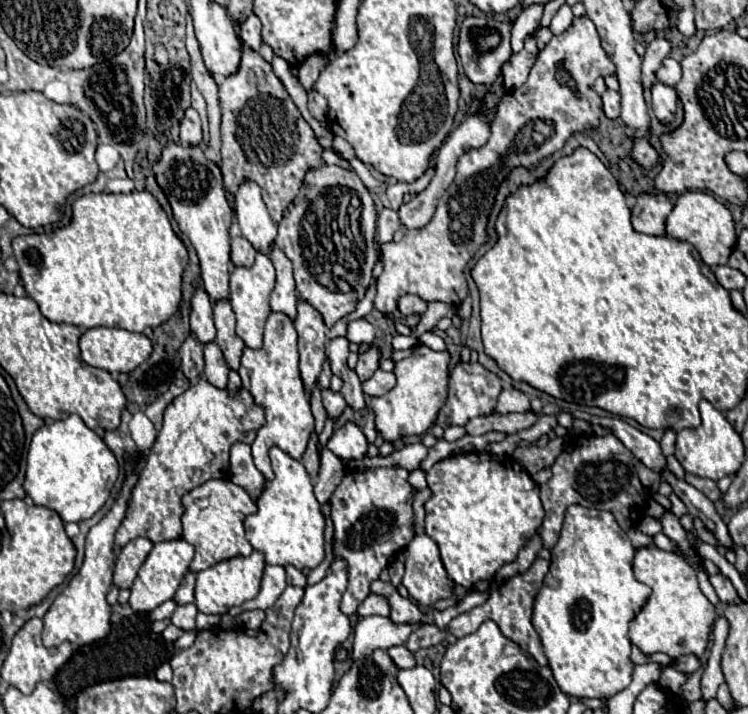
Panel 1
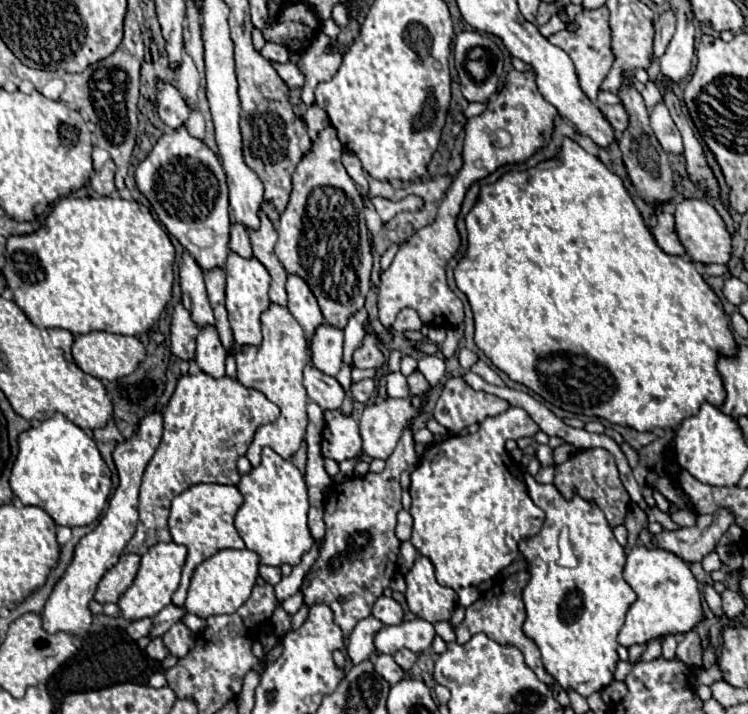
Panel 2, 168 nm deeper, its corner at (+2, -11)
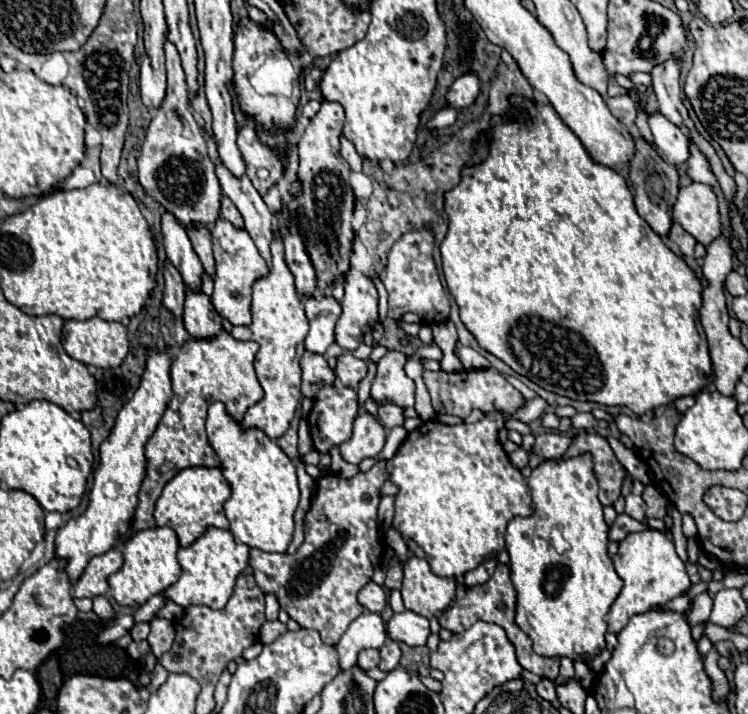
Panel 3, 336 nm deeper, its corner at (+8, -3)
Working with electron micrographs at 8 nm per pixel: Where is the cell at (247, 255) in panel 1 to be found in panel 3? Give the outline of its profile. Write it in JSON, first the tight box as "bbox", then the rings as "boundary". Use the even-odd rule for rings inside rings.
{"bbox":[220,198,244,228],"boundary":[[[222,198],[222,208],[220,208],[220,216],[224,218],[224,220],[228,220],[234,228],[244,228],[244,222],[242,222],[242,216],[240,216],[240,212],[236,210],[236,206],[232,204],[232,200],[230,198]]]}

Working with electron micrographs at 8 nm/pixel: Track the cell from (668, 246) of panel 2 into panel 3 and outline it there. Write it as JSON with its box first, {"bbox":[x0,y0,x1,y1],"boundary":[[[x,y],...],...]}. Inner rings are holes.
{"bbox":[668,222,696,266],"boundary":[[[672,222],[672,228],[670,228],[668,238],[670,238],[670,242],[674,242],[680,248],[680,252],[684,254],[684,258],[688,260],[688,264],[696,266],[696,262],[694,262],[694,246],[696,246],[696,240],[678,222]]]}

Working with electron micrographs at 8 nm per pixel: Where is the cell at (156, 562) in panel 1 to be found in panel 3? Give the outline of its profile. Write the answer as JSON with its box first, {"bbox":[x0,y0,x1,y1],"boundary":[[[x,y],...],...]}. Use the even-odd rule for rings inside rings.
{"bbox":[108,528,180,606],"boundary":[[[150,528],[136,532],[126,544],[124,544],[124,566],[108,578],[110,584],[110,596],[120,606],[140,606],[150,596],[164,592],[168,586],[172,586],[180,576],[180,564],[176,560],[178,552],[178,536],[172,528]]]}

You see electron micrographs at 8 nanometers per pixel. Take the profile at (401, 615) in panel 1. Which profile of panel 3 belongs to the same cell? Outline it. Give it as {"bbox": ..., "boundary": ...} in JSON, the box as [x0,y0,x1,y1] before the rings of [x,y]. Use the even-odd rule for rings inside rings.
{"bbox":[358,582,388,614],"boundary":[[[368,582],[368,584],[360,590],[358,600],[360,600],[360,604],[366,606],[370,612],[380,614],[380,612],[386,608],[386,604],[388,604],[388,594],[384,592],[382,586],[378,586],[378,584],[374,584],[374,582]]]}

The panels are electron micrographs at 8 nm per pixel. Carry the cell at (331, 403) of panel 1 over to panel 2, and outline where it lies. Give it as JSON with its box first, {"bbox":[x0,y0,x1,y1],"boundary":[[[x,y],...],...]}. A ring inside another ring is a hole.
{"bbox":[304,364,344,410],"boundary":[[[308,364],[304,368],[304,388],[312,402],[316,402],[322,410],[336,410],[342,406],[344,388],[334,376],[328,376]]]}

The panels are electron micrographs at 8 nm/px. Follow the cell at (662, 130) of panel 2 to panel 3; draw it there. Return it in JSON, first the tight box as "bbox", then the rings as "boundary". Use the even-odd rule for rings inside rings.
{"bbox":[648,112,688,164],"boundary":[[[652,112],[648,118],[654,144],[670,164],[682,164],[688,160],[688,140],[676,124],[664,118],[660,112]]]}

